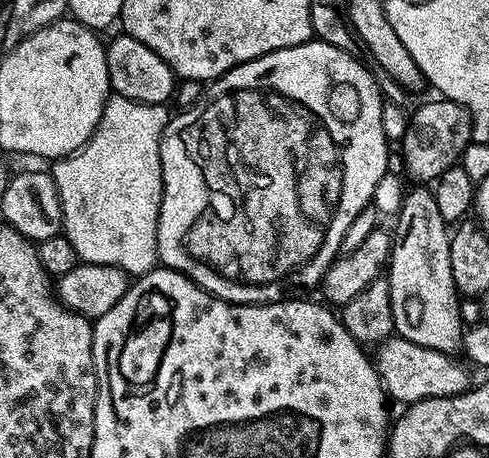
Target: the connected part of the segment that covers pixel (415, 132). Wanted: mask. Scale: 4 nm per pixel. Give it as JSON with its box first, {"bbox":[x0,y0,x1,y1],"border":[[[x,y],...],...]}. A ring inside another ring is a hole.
{"bbox":[404,97,472,181],"border":[[[443,97],[420,106],[404,137],[404,167],[416,181],[435,181],[446,169],[457,166],[460,154],[470,147],[472,117],[460,103]]]}

